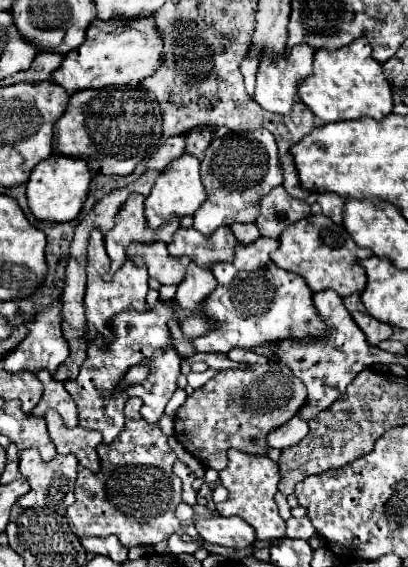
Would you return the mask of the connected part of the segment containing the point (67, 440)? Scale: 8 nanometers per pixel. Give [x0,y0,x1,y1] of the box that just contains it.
[45,409,103,473]

